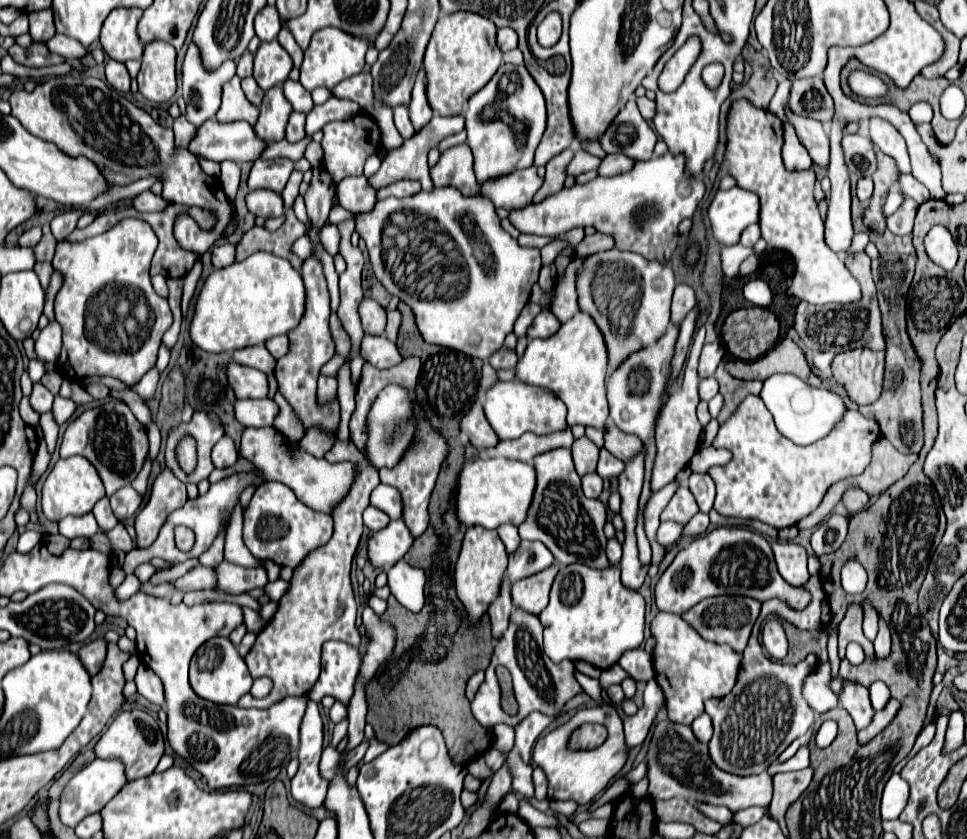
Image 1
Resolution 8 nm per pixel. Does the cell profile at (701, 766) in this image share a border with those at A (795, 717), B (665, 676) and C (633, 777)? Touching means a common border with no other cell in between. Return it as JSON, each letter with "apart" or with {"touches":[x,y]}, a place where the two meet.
{"A":{"touches":[727,771]},"B":{"touches":[678,722]},"C":{"touches":[646,768]}}

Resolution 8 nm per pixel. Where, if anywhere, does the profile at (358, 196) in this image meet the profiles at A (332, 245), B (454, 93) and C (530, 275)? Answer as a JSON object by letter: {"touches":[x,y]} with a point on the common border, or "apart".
{"A":"apart","B":"apart","C":{"touches":[368,210]}}

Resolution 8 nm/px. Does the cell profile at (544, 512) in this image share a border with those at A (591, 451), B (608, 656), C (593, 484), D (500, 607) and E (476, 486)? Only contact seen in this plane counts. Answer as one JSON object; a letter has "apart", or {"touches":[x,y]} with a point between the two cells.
{"A":{"touches":[574,464]},"B":{"touches":[583,563]},"C":{"touches":[584,493]},"D":"apart","E":{"touches":[532,494]}}

